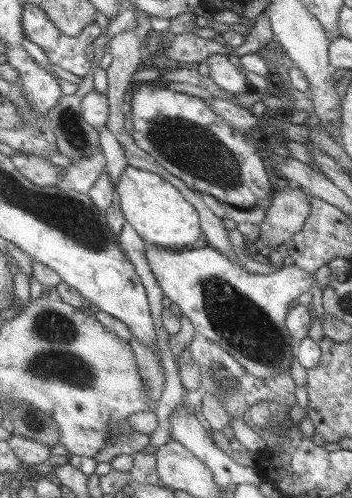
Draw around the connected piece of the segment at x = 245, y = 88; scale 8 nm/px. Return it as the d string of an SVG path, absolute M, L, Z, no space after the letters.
M210 54L204 62L208 66L208 77L227 94L252 92L248 80L244 79L238 68L229 62L227 56Z

